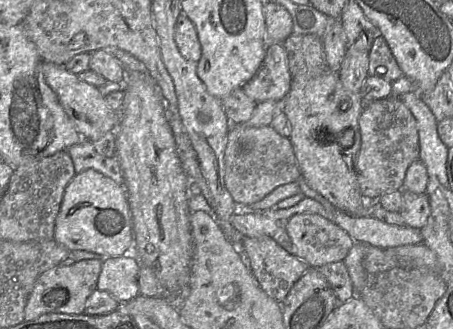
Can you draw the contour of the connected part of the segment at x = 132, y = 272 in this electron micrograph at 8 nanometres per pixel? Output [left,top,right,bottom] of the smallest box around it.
[97,252,140,302]

